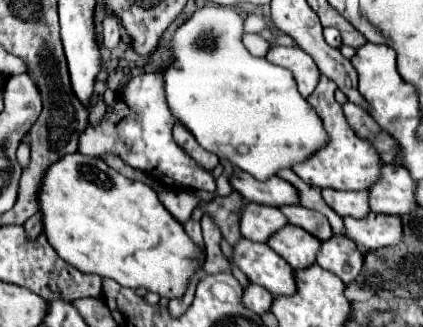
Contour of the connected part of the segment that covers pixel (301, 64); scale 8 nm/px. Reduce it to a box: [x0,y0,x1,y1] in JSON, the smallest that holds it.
[266,46,320,98]

